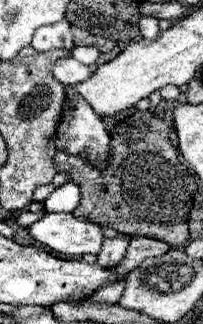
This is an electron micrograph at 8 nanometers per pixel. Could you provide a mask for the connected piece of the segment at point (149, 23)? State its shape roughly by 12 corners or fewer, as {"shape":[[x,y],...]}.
{"shape":[[153,16],[139,20],[143,38],[159,36],[159,20]]}

